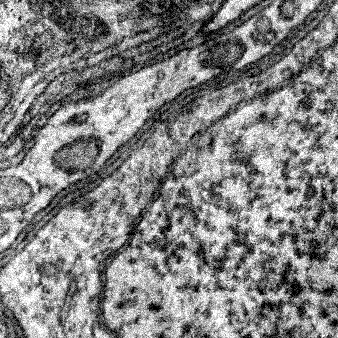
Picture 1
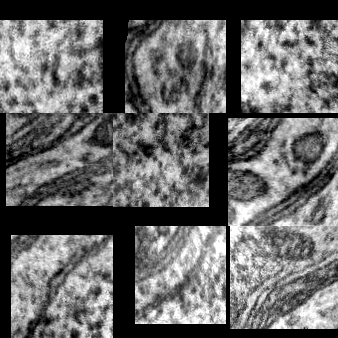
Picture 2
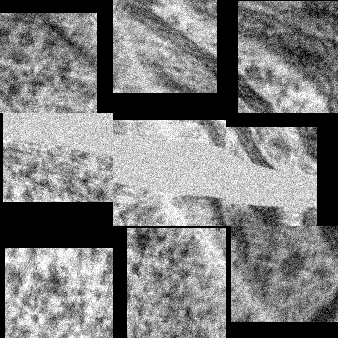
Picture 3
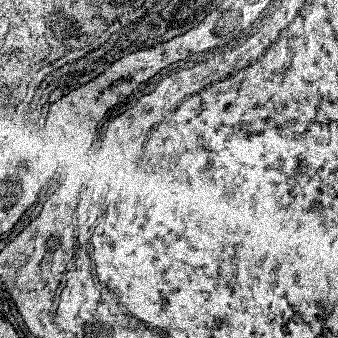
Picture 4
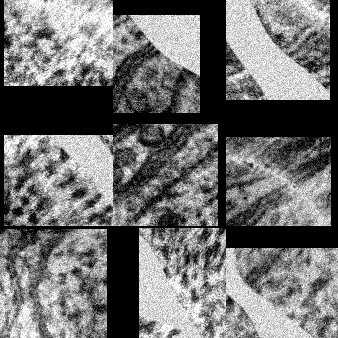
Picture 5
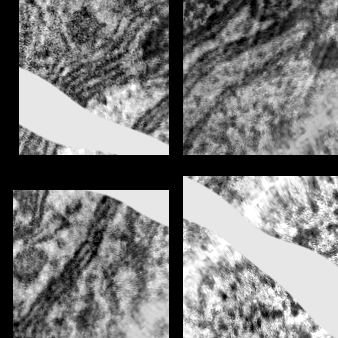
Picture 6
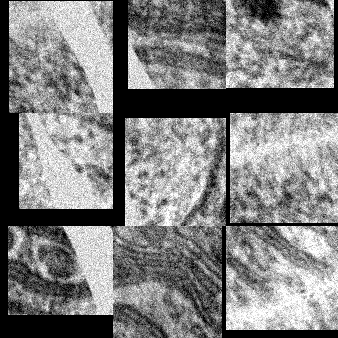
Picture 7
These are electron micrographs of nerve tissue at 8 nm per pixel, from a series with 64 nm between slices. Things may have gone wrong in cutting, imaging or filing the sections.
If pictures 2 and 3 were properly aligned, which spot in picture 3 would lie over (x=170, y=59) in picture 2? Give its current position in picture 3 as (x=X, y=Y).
(x=309, y=274)

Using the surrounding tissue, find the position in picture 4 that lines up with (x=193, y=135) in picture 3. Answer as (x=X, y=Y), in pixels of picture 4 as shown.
(x=161, y=143)

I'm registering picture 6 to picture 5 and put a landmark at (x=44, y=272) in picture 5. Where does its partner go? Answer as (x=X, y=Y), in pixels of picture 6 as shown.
(x=140, y=289)

